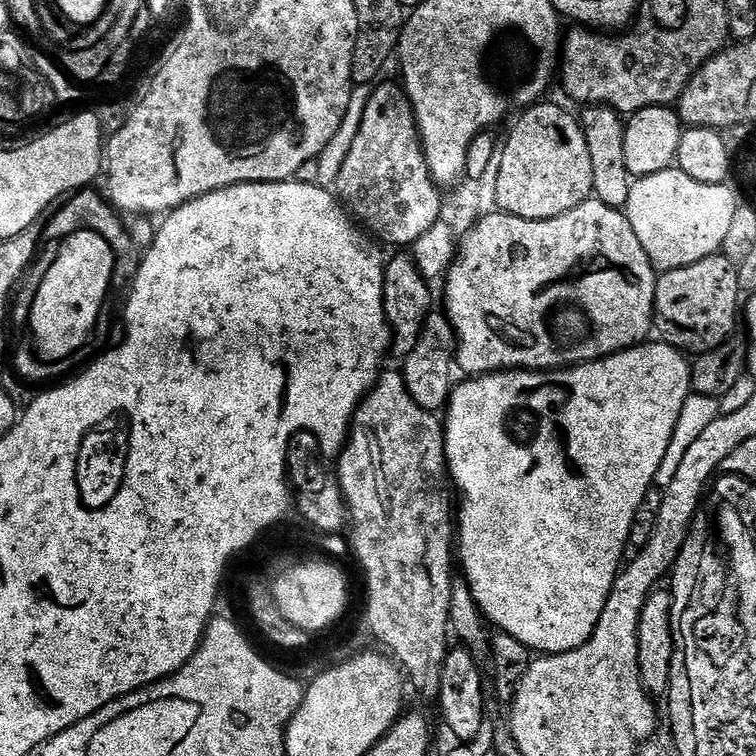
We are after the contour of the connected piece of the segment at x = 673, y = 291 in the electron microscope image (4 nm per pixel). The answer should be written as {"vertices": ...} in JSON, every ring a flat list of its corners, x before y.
{"vertices":[[722,254,711,256,690,266,663,272,656,281,655,310,653,312,655,331,660,332,661,336,659,337,665,343,671,344,686,354,697,356,712,352,726,342,724,340,735,328,738,298,741,296,737,265]]}

